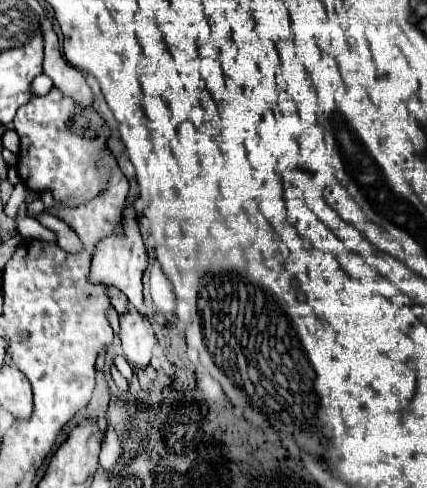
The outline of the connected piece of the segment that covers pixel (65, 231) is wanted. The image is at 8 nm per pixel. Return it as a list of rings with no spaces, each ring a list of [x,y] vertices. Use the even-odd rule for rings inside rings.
[[[44,215],[44,217],[40,217],[40,223],[58,235],[58,247],[60,249],[66,249],[66,253],[78,253],[78,249],[82,247],[82,241],[78,241],[78,235],[62,219],[54,221],[52,217]]]

